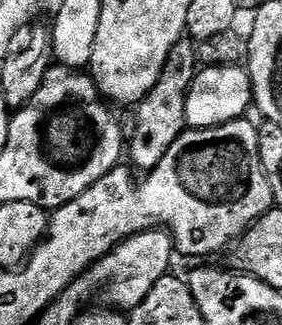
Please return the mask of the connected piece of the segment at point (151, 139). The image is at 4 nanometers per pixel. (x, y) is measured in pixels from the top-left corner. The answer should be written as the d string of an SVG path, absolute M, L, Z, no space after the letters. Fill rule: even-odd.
M184 37L173 45L165 65L161 69L161 77L157 77L157 85L139 104L135 115L135 128L129 131L129 159L140 167L140 172L146 173L155 168L161 157L169 151L169 145L177 141L187 127L185 117L185 101L197 74L195 67L196 44L190 38Z

